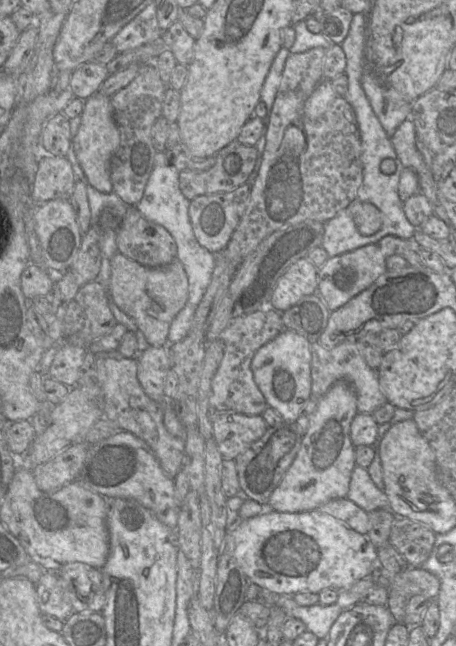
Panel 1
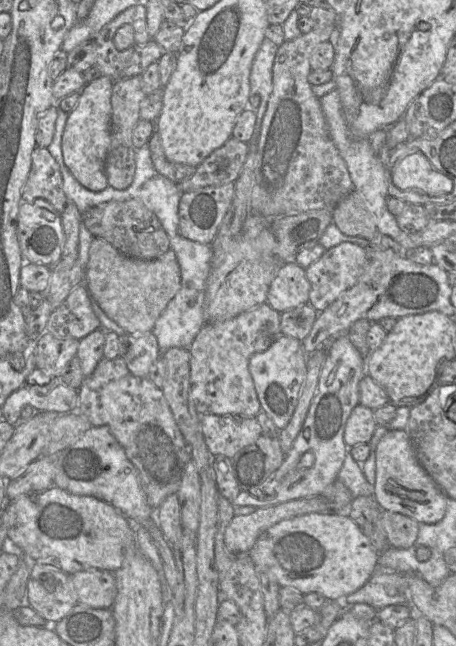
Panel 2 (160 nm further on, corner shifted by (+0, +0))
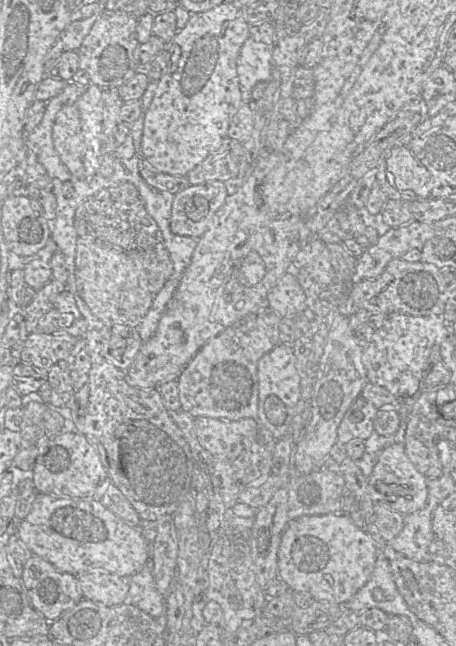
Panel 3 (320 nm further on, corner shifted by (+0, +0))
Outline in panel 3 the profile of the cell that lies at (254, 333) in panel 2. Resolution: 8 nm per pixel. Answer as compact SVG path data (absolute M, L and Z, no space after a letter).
M268 305L260 306L209 340L178 379L183 409L193 417L221 420L257 418L259 403L258 361L280 343L281 317Z

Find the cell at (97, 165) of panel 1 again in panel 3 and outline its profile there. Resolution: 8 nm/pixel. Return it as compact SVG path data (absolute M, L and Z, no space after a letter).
M95 84L87 86L85 93L73 104L64 105L57 113L52 138L54 147L59 154L61 161L67 170L78 178L79 180L86 180L92 178L99 172L100 156L102 146L102 132L103 132L103 116L104 116L104 102L102 98L103 89Z

